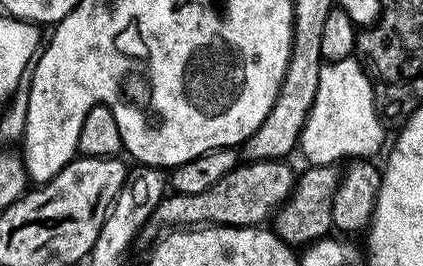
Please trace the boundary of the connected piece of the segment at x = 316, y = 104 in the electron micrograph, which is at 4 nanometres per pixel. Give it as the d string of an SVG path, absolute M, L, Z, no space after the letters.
M354 58L323 63L320 86L316 86L312 110L306 116L298 139L298 148L306 155L305 163L337 165L338 160L347 158L377 157L386 140L385 131L374 105L374 86L361 63Z

